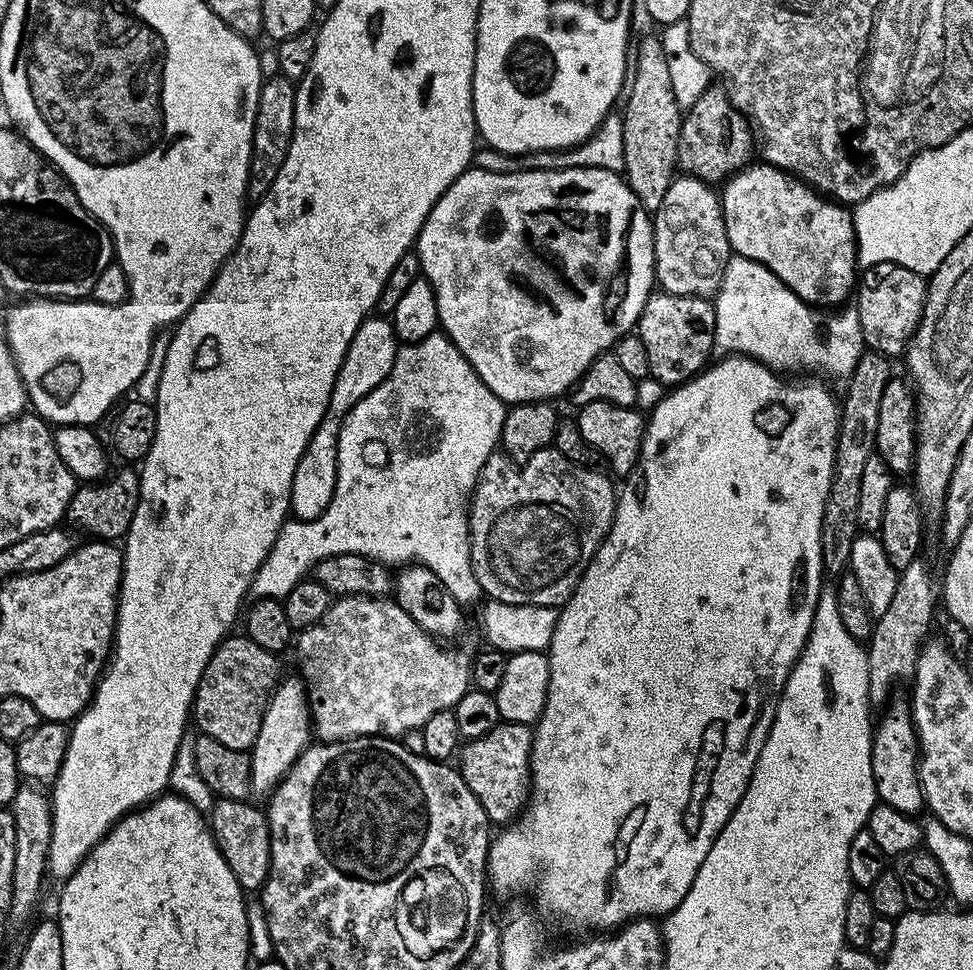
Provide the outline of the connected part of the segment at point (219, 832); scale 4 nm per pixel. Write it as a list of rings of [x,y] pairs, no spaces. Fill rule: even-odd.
[[[217,799],[212,805],[210,827],[222,858],[226,858],[226,866],[230,866],[240,887],[248,894],[259,893],[272,865],[267,811],[263,807],[255,808],[248,800]]]

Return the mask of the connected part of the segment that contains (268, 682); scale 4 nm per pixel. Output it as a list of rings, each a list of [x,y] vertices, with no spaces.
[[[243,634],[229,635],[214,650],[196,687],[190,713],[194,724],[205,736],[230,746],[230,750],[248,752],[258,738],[264,711],[282,679],[277,653],[262,650],[258,642]]]

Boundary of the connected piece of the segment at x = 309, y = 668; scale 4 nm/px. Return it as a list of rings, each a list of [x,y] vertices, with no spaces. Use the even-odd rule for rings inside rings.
[[[364,595],[333,599],[326,614],[314,626],[303,629],[294,644],[315,735],[324,742],[352,740],[356,736],[400,738],[408,730],[423,728],[430,714],[454,709],[470,689],[470,660],[439,646],[444,647],[424,632],[395,599]]]

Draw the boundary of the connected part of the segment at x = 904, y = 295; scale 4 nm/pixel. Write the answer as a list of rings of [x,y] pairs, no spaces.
[[[878,262],[872,268],[863,269],[854,292],[854,307],[865,345],[889,358],[903,357],[920,324],[927,293],[928,280],[908,264]]]

